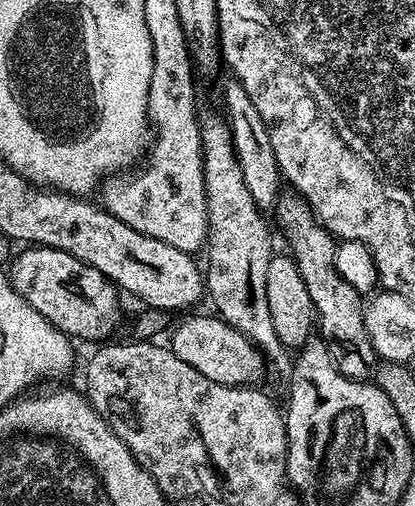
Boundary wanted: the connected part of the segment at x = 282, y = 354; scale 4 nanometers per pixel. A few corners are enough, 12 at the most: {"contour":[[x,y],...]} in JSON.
{"contour":[[201,121],[216,316],[285,375],[267,307],[269,225],[228,124]]}

